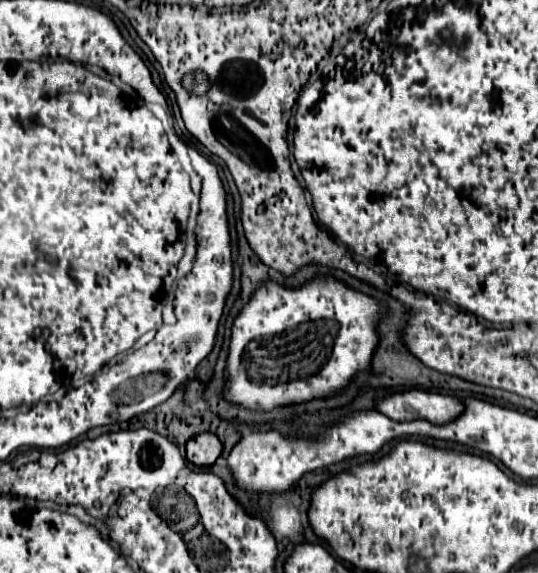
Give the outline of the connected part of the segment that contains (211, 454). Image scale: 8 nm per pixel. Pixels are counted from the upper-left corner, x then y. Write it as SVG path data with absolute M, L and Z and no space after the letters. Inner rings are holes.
M203 432L187 442L187 460L197 466L211 466L221 456L223 444L213 432Z

